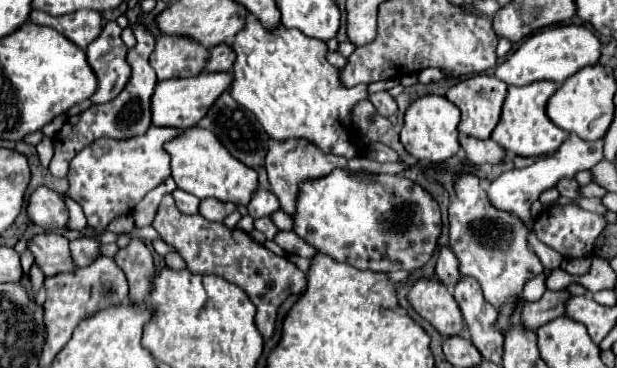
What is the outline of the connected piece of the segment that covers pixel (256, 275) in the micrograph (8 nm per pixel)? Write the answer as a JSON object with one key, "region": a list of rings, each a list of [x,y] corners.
{"region":[[[165,195],[159,203],[153,227],[159,231],[165,243],[177,249],[191,273],[219,275],[241,287],[257,307],[257,327],[265,339],[271,339],[275,333],[281,303],[289,295],[303,293],[307,287],[307,275],[297,269],[295,263],[285,257],[277,257],[273,251],[253,241],[253,237],[241,229],[229,229],[225,223],[205,221],[201,215],[183,215],[175,205],[173,195]]]}

